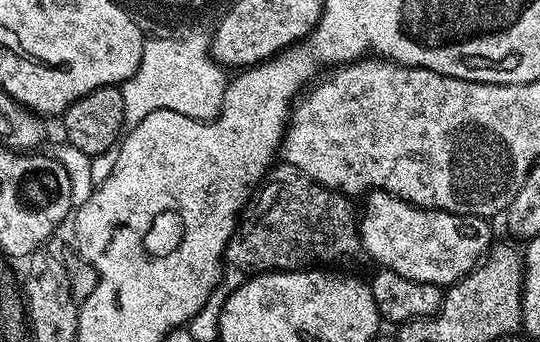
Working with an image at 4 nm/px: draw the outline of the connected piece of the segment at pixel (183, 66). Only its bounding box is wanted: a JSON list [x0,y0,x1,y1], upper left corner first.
[123,33,229,127]

